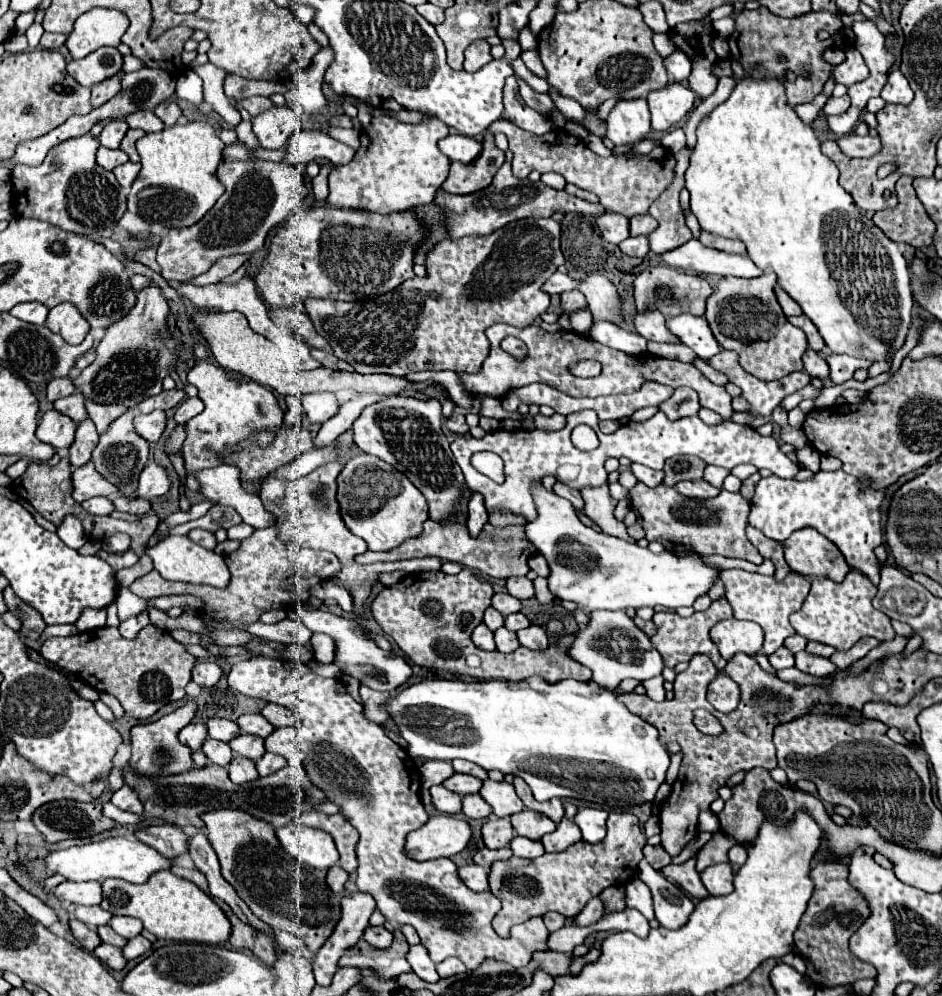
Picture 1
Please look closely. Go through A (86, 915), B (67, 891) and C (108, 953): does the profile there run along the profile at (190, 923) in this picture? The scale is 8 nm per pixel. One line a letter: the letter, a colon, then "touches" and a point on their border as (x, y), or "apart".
A: touches (106, 910)
B: touches (101, 894)
C: apart

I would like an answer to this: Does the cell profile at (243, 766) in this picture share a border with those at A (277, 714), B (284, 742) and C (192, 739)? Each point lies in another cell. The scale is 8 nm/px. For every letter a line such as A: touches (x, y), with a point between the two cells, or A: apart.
A: apart
B: apart
C: apart

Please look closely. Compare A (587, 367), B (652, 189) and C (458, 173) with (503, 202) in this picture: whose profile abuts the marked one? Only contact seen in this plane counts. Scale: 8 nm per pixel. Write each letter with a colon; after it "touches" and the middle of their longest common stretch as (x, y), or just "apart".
A: apart
B: touches (514, 174)
C: touches (475, 191)

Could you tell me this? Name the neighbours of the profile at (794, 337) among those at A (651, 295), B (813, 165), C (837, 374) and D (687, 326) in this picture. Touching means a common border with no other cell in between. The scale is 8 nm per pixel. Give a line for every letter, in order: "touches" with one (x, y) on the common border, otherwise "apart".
A: touches (705, 302)
B: touches (774, 273)
C: apart
D: touches (712, 333)

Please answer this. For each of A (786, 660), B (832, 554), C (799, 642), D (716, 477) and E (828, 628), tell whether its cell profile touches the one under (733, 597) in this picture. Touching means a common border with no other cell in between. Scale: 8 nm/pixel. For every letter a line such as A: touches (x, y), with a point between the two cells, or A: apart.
A: touches (776, 650)
B: touches (801, 574)
C: touches (787, 637)
D: apart
E: touches (799, 609)

